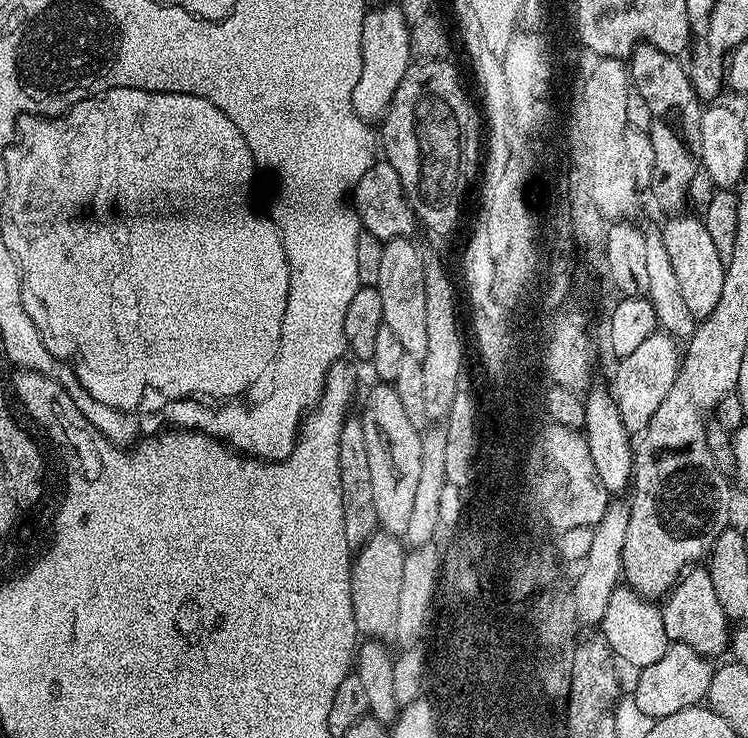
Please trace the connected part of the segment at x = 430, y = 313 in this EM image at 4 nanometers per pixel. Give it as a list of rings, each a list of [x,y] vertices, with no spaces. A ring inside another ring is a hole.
[[[436,260],[424,261],[426,286],[426,354],[422,358],[423,397],[431,401],[435,396],[451,398],[462,386],[460,371],[464,368],[464,340],[456,325],[456,288],[448,272]]]

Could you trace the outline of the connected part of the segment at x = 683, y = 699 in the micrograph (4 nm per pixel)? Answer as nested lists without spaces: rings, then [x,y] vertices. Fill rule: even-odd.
[[[669,643],[665,654],[658,662],[639,669],[634,697],[638,709],[652,716],[654,721],[678,714],[678,710],[695,708],[707,697],[714,671],[713,665],[705,657],[699,656],[690,646]]]

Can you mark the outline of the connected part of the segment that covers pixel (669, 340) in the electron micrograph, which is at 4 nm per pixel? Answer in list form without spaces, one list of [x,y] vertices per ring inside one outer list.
[[[658,330],[631,354],[619,357],[617,364],[620,365],[612,376],[610,394],[618,406],[618,414],[622,414],[622,426],[626,426],[630,434],[643,433],[650,418],[654,418],[654,410],[662,406],[662,398],[670,394],[670,386],[674,386],[682,363],[681,355],[676,354],[676,345],[677,341],[672,336]]]

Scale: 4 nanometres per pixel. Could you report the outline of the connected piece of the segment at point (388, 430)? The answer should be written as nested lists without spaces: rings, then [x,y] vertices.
[[[376,382],[373,385],[364,396],[364,409],[358,413],[358,419],[362,434],[366,434],[366,458],[370,462],[378,522],[387,535],[400,538],[410,523],[414,494],[422,473],[422,433],[409,423],[401,399],[391,383]]]

